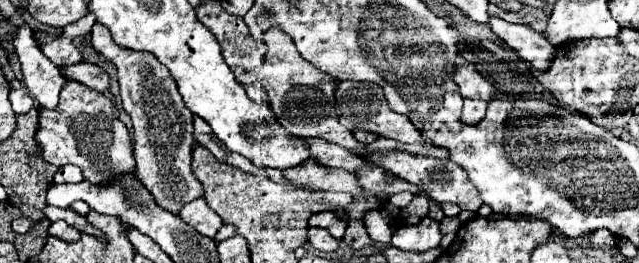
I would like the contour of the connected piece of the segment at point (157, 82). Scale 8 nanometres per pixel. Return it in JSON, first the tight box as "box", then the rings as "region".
{"box":[91,23,203,213],"region":[[[101,23],[93,25],[91,41],[93,47],[117,67],[123,109],[133,123],[137,177],[145,183],[145,187],[149,187],[151,195],[157,199],[157,203],[161,203],[161,207],[179,213],[185,203],[203,195],[203,187],[191,171],[191,151],[195,145],[193,113],[185,107],[167,67],[157,63],[153,55],[121,51],[121,47],[113,43],[109,29]]]}

